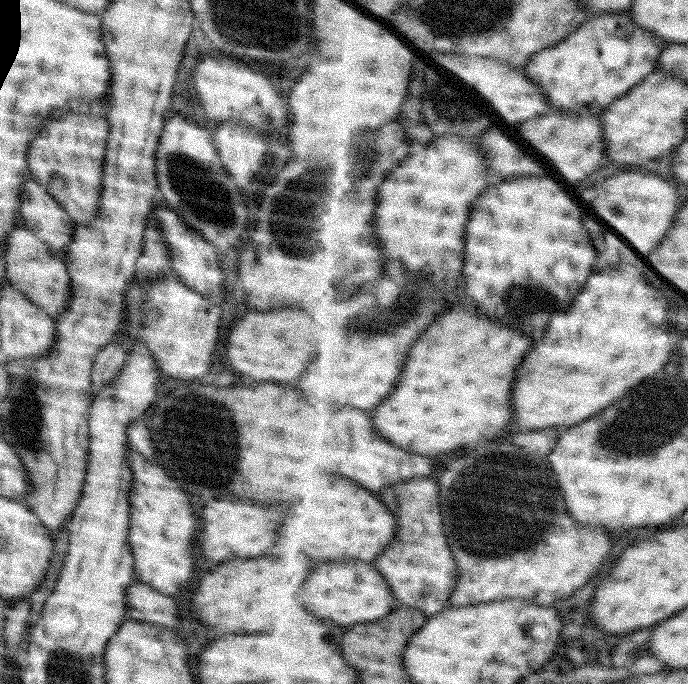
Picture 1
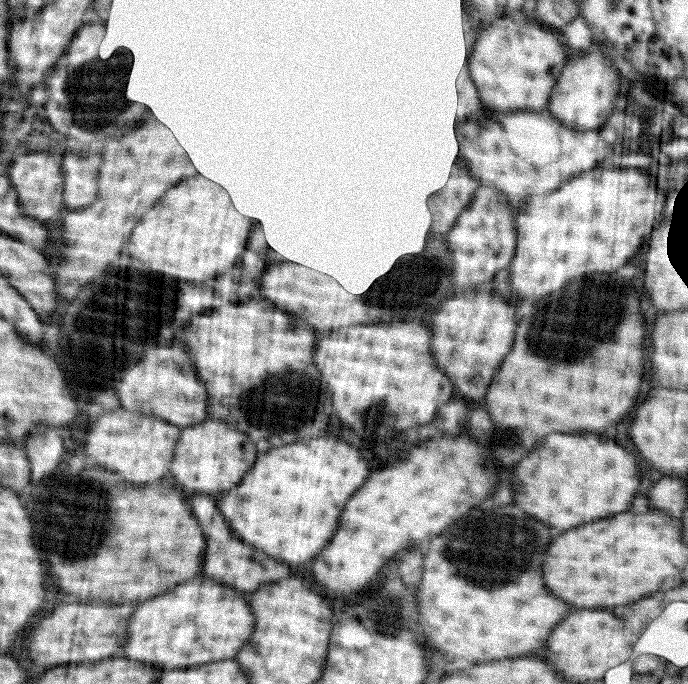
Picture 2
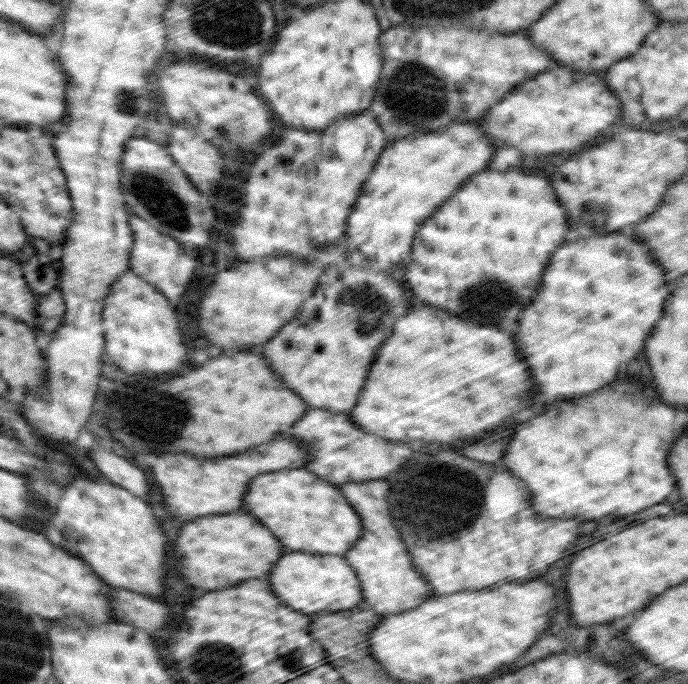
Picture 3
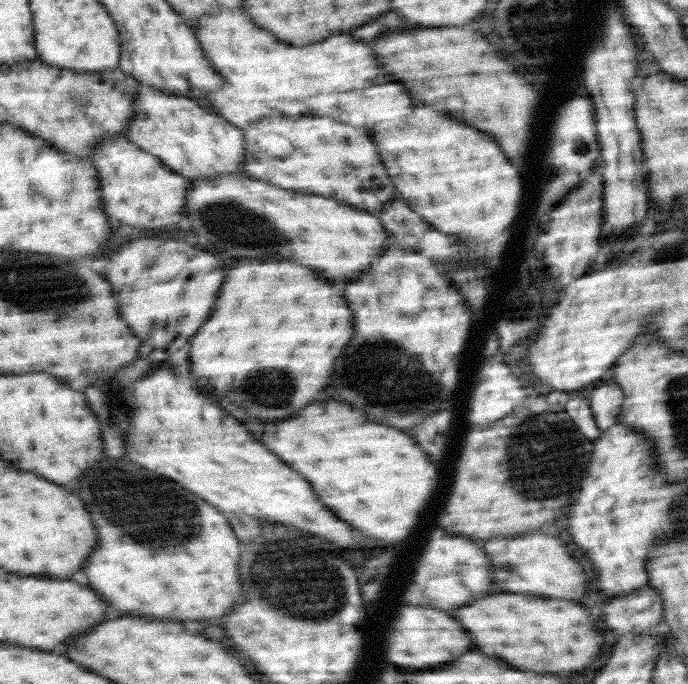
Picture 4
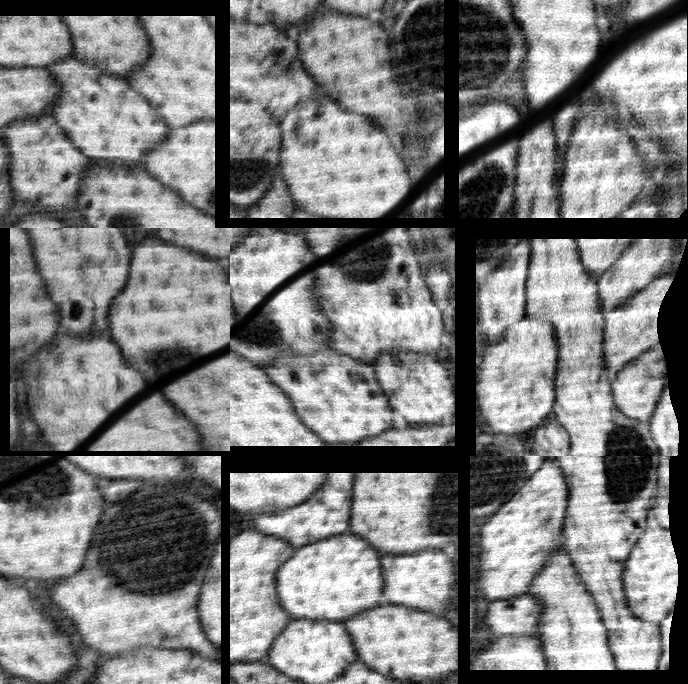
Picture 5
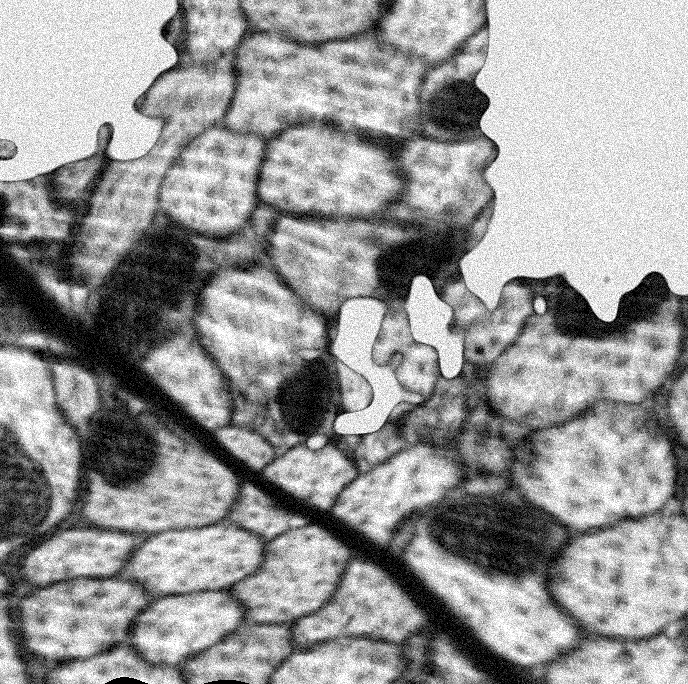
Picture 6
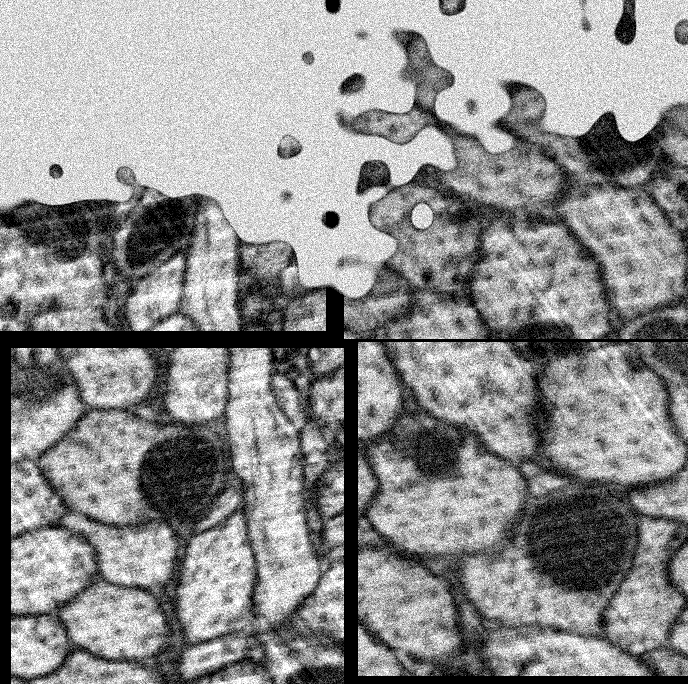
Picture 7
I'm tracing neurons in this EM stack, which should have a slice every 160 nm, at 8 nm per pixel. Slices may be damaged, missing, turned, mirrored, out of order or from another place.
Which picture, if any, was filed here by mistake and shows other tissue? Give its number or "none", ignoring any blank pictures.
none

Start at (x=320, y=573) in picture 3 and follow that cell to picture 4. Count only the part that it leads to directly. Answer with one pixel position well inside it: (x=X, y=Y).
(x=412, y=636)

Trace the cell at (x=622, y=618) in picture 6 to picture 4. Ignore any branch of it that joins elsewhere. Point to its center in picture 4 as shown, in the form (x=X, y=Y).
(x=18, y=521)

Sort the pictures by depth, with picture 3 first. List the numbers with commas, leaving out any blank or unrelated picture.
3, 7, 1, 5, 4, 2, 6

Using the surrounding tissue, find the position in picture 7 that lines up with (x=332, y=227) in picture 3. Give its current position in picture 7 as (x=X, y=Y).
(x=682, y=261)

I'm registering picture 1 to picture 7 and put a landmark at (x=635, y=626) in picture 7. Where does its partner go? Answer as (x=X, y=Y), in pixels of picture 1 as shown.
(x=454, y=585)

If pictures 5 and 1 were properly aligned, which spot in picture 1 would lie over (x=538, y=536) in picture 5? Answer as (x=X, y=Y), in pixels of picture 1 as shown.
(x=113, y=506)

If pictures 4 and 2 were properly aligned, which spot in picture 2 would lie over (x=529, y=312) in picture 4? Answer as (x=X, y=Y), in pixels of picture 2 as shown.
(x=93, y=357)

